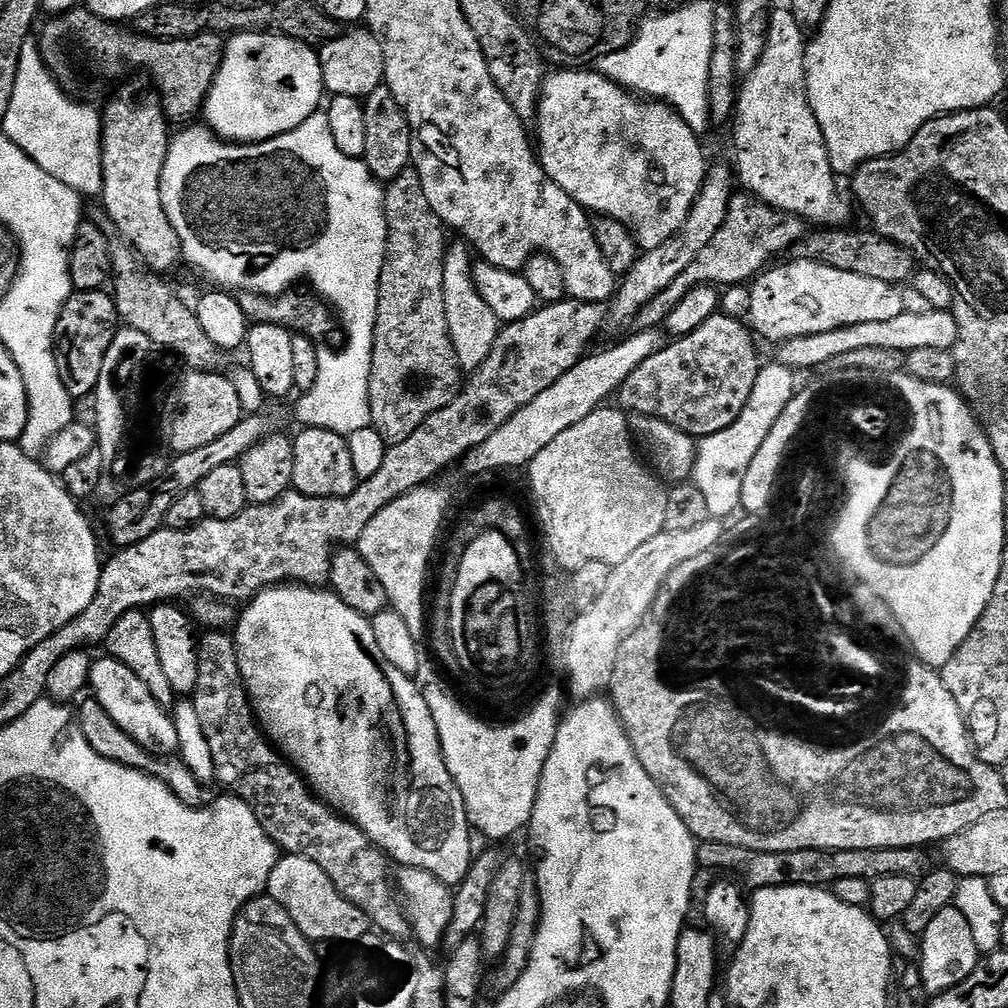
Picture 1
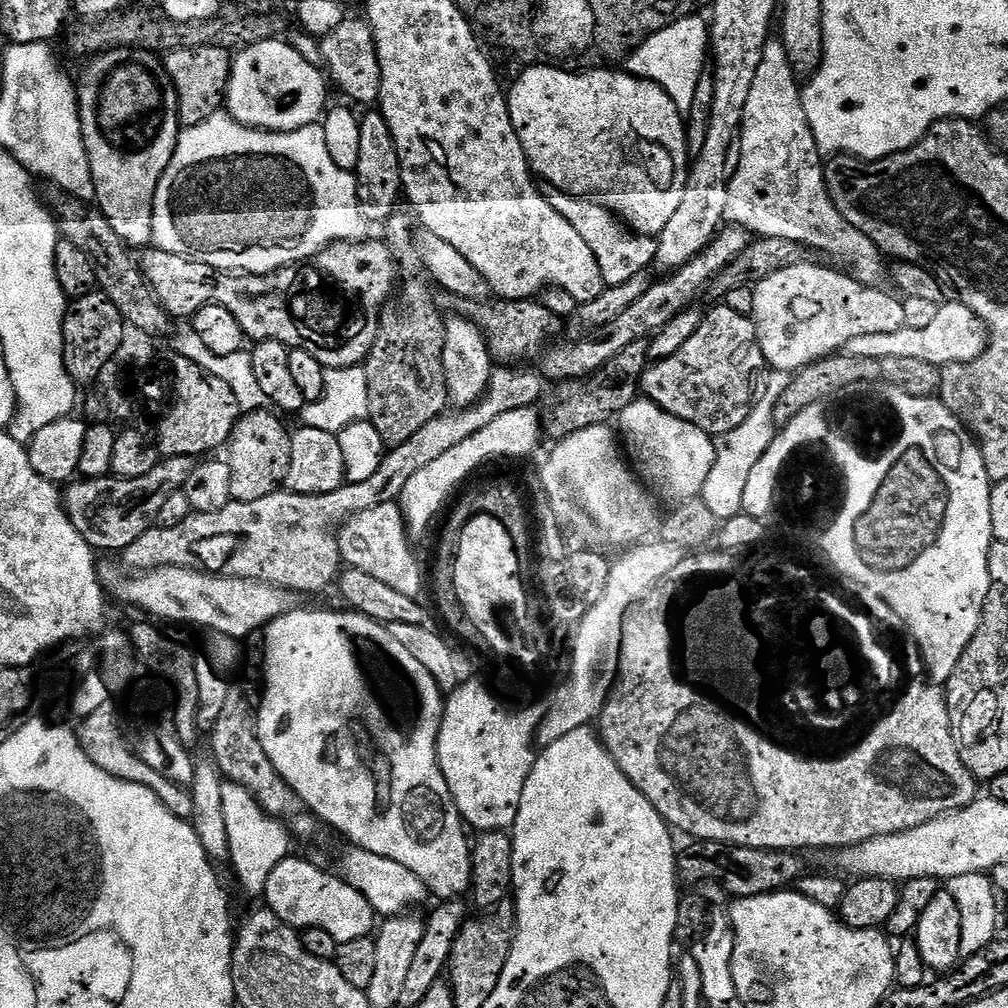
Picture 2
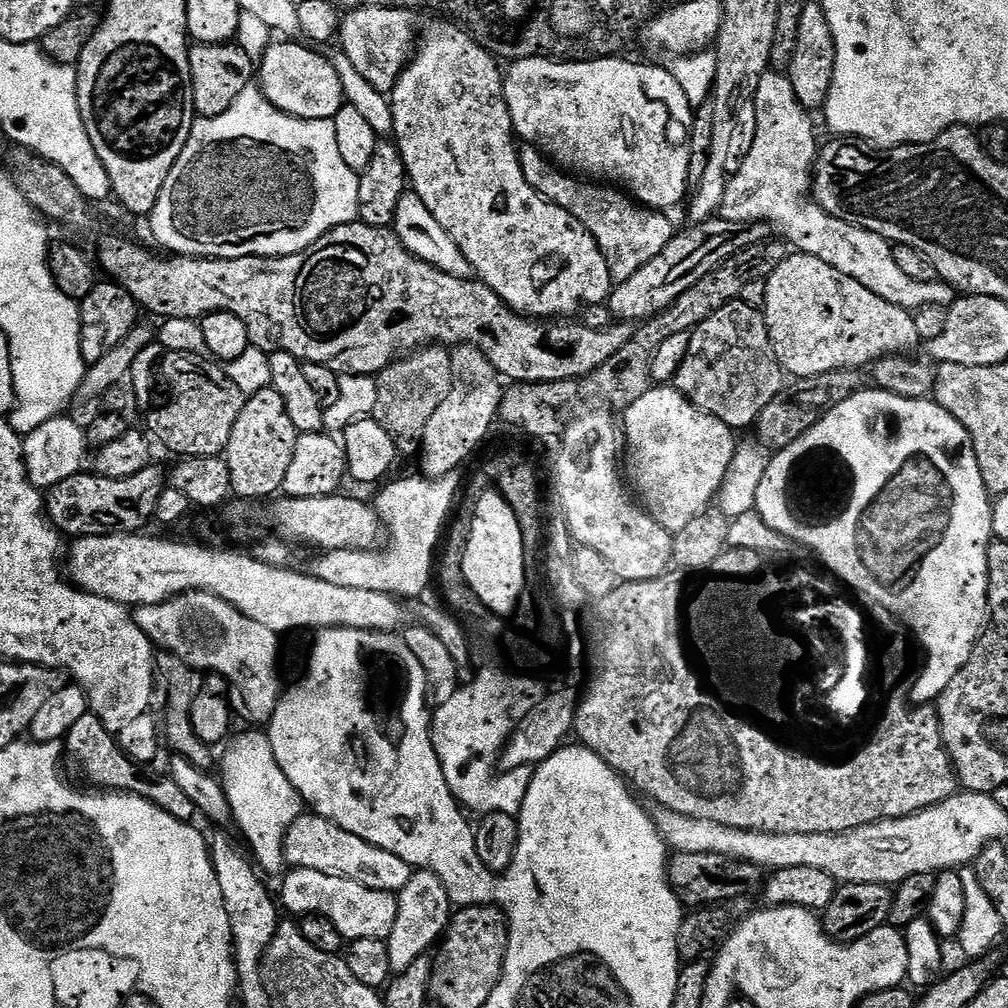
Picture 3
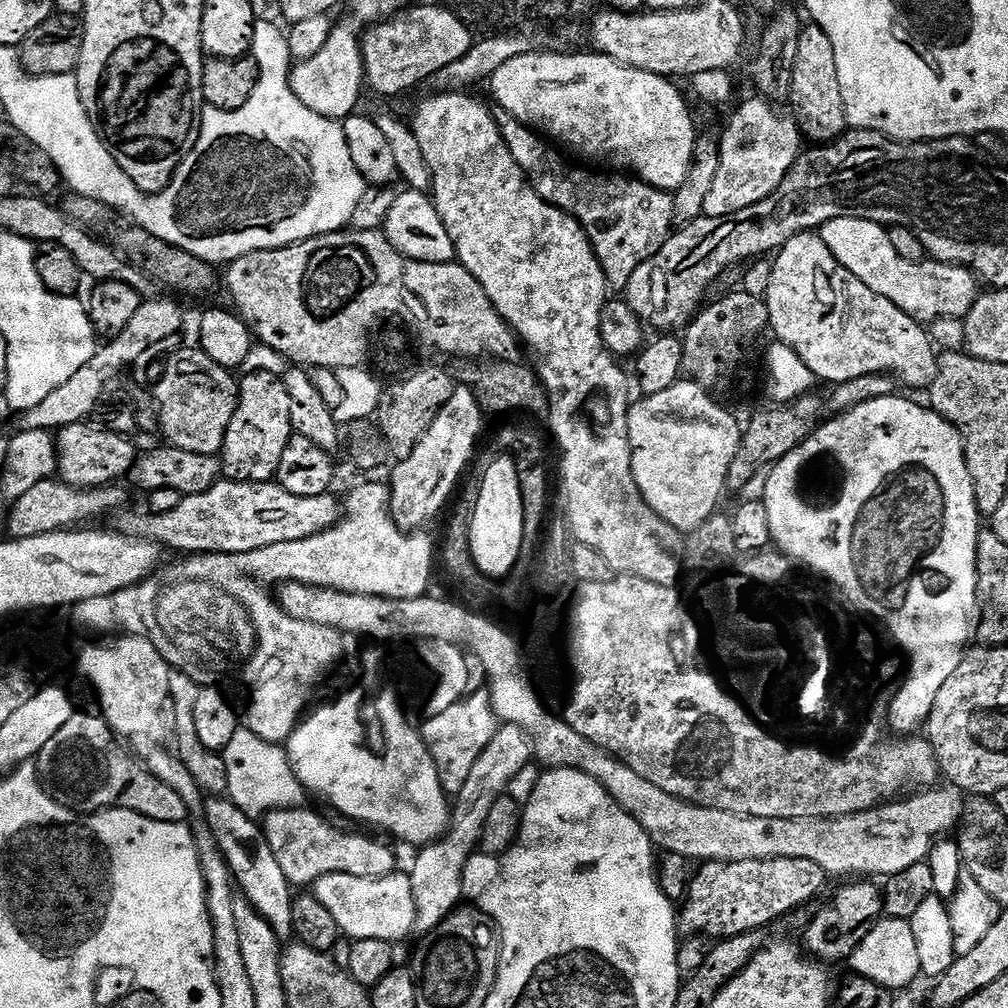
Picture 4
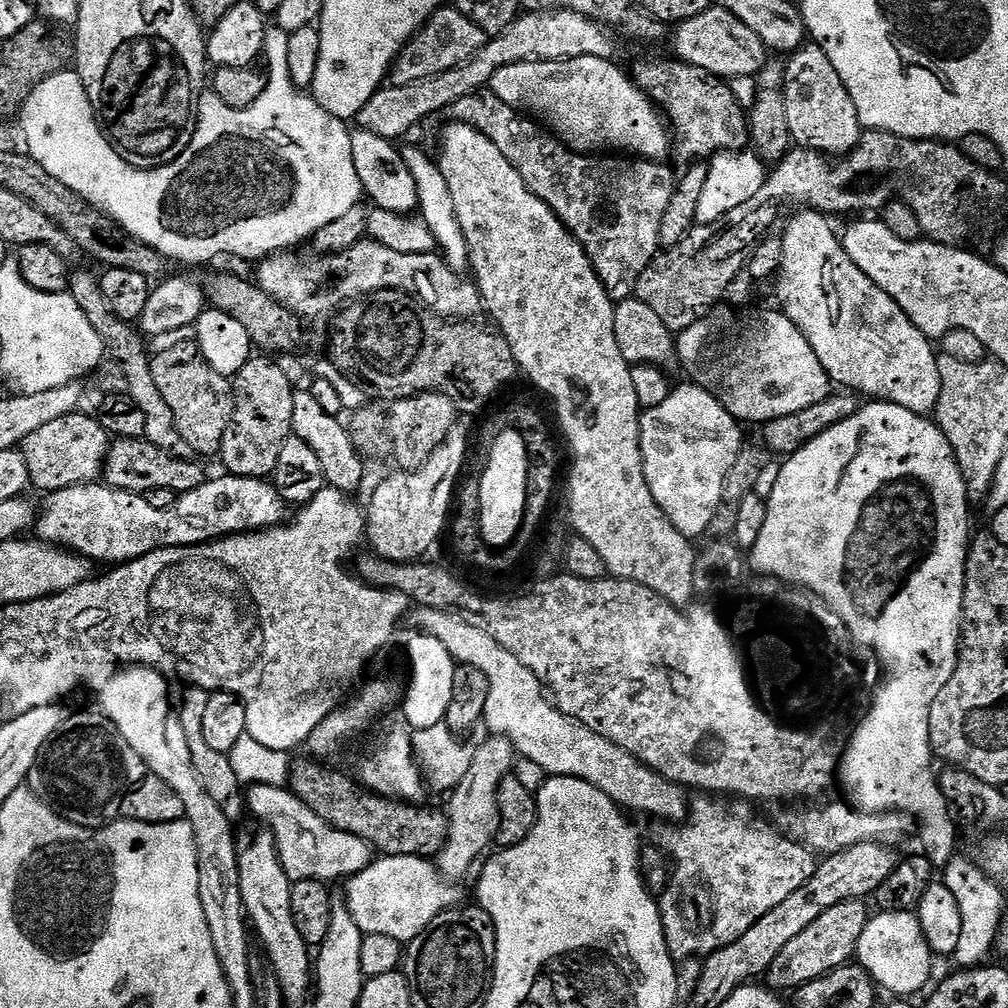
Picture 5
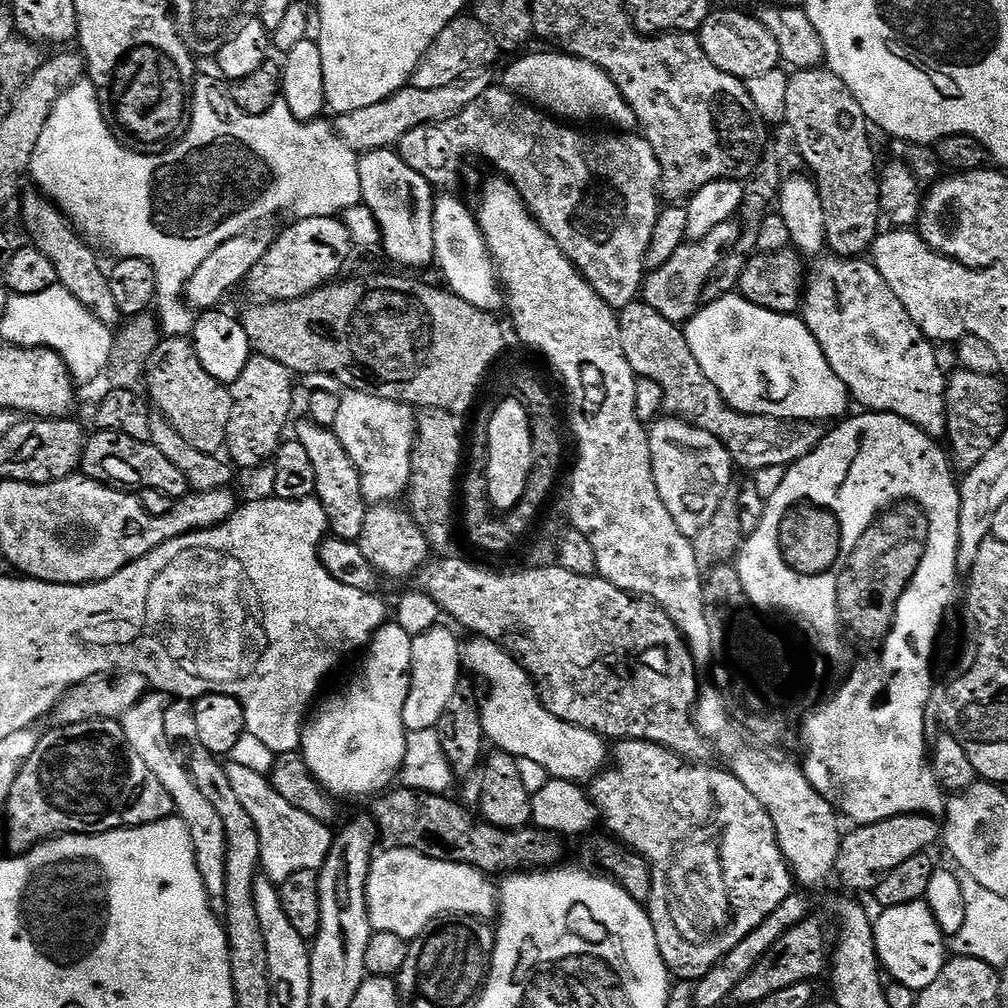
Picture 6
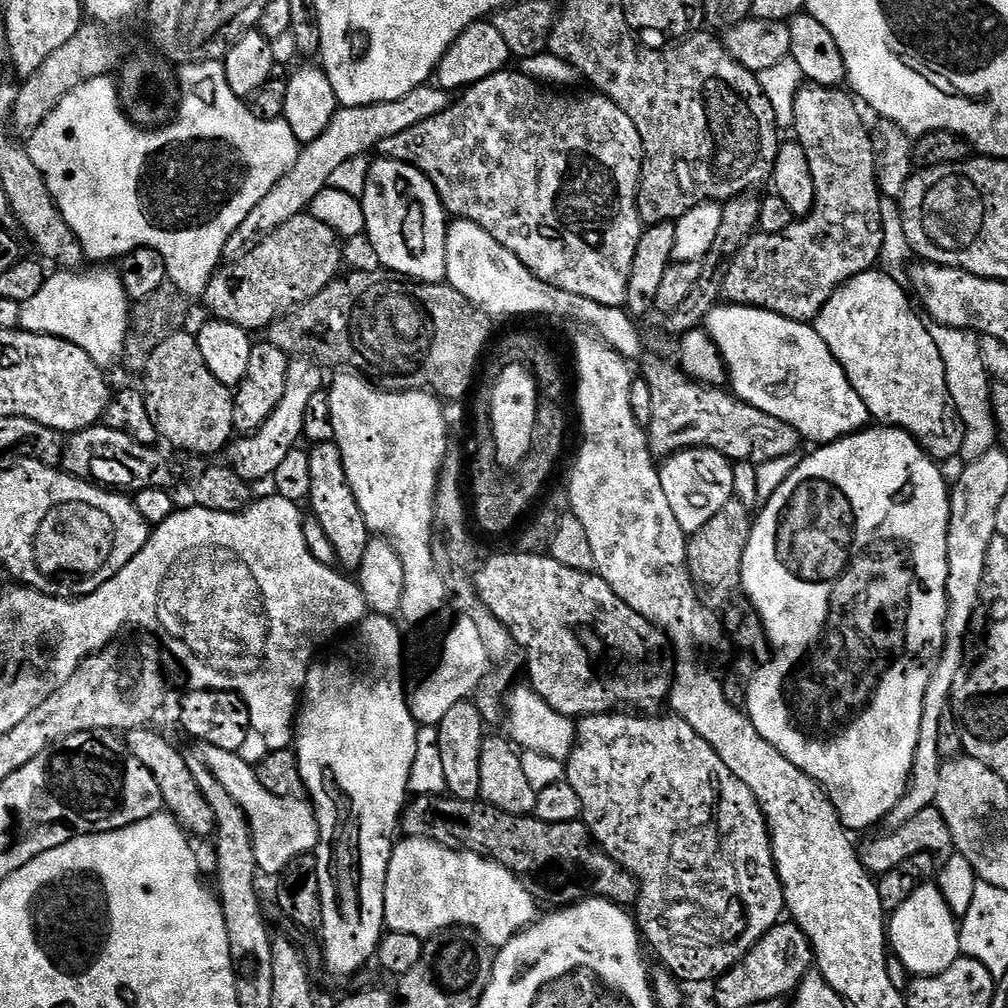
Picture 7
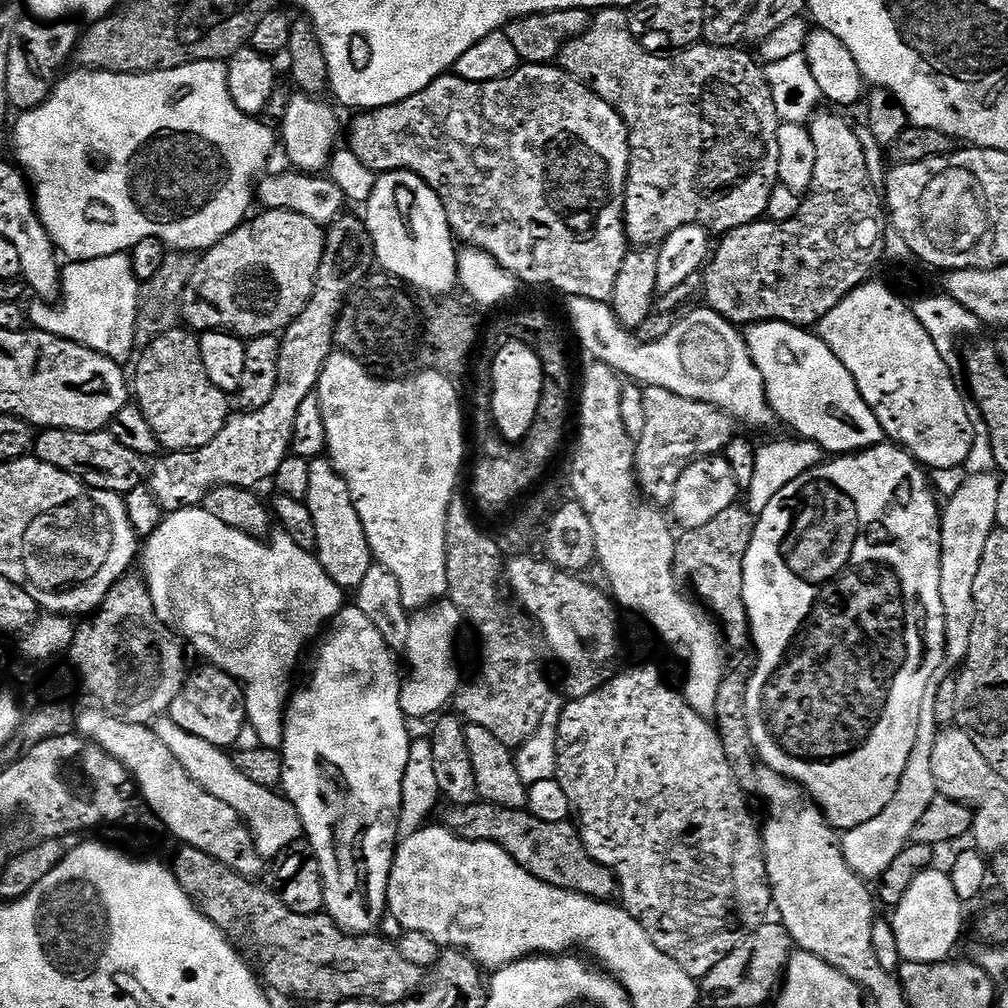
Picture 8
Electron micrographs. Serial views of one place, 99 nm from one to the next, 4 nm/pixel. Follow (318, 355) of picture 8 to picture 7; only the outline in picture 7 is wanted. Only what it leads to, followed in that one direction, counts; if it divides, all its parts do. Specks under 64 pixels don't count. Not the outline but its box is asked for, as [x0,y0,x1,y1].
[226,358,325,482]

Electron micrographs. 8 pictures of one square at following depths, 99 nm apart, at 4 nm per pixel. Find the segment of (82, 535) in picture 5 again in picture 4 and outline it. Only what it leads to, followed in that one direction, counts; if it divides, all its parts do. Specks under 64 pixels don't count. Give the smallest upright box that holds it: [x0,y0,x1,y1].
[119,478,342,556]

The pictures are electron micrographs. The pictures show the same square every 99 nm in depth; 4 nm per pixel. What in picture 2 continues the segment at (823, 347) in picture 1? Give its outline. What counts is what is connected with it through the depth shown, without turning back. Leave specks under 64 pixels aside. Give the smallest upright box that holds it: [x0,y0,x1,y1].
[846,302,990,364]

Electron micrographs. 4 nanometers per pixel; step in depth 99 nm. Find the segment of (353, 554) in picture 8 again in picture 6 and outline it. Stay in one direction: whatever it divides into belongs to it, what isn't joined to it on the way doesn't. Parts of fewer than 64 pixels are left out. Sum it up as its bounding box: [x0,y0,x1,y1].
[294,422,370,541]

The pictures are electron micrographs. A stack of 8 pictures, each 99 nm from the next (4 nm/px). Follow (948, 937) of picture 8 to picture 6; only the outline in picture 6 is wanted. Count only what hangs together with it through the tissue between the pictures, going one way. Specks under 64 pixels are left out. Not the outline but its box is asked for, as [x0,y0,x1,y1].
[875,900,946,994]

